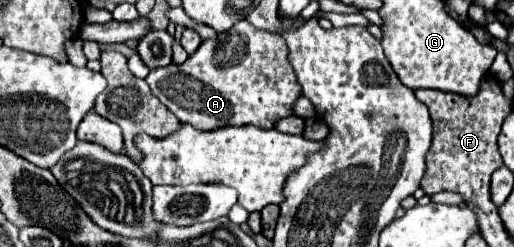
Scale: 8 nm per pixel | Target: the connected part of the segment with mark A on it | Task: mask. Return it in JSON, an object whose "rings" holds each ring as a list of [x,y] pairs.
{"rings":[[[239,20],[229,32],[219,34],[217,40],[205,40],[183,64],[151,70],[147,84],[181,122],[199,130],[243,124],[273,128],[279,118],[291,114],[295,100],[301,96],[291,64],[287,62],[283,38],[255,30],[245,20]]]}

